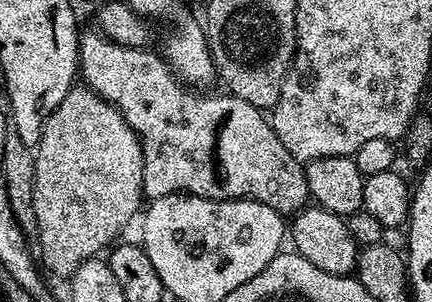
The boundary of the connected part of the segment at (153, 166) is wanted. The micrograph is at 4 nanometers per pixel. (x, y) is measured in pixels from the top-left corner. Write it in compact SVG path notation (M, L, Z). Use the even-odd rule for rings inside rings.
M100 30L92 31L82 31L79 36L80 79L93 91L98 92L107 103L117 107L123 114L127 126L131 126L131 130L135 130L135 134L141 139L141 149L143 150L143 193L149 200L158 200L176 192L188 192L190 196L202 196L208 200L258 200L263 202L263 206L271 206L271 210L275 210L280 216L286 218L292 217L310 203L311 197L302 161L295 159L287 150L287 146L283 146L283 142L279 142L279 134L275 134L272 123L267 119L266 113L262 109L251 106L251 102L243 102L243 98L232 94L200 96L197 93L200 91L190 90L184 83L179 82L178 77L173 75L173 69L165 63L158 53L156 56L155 53L149 52L148 47L128 48L122 44L116 44L114 40L110 40Z

